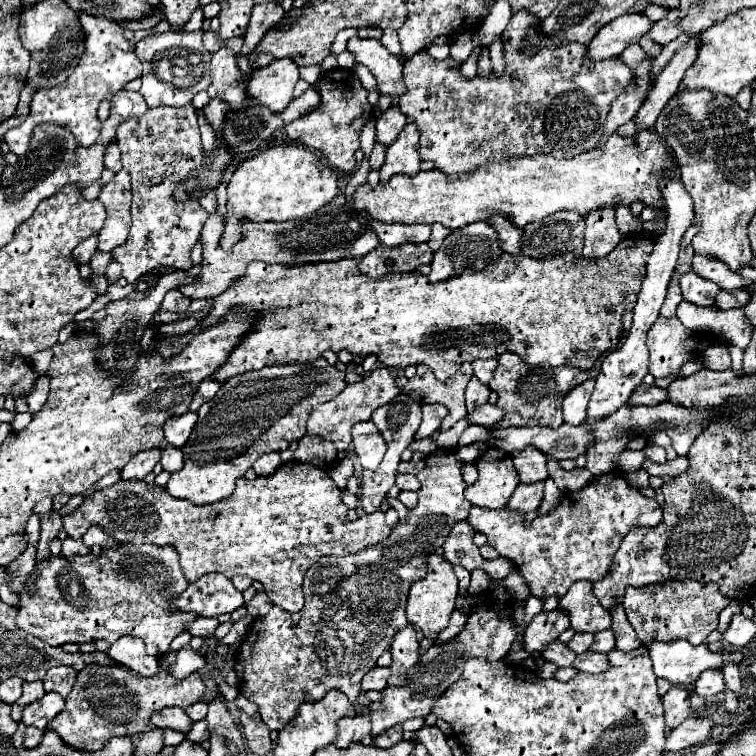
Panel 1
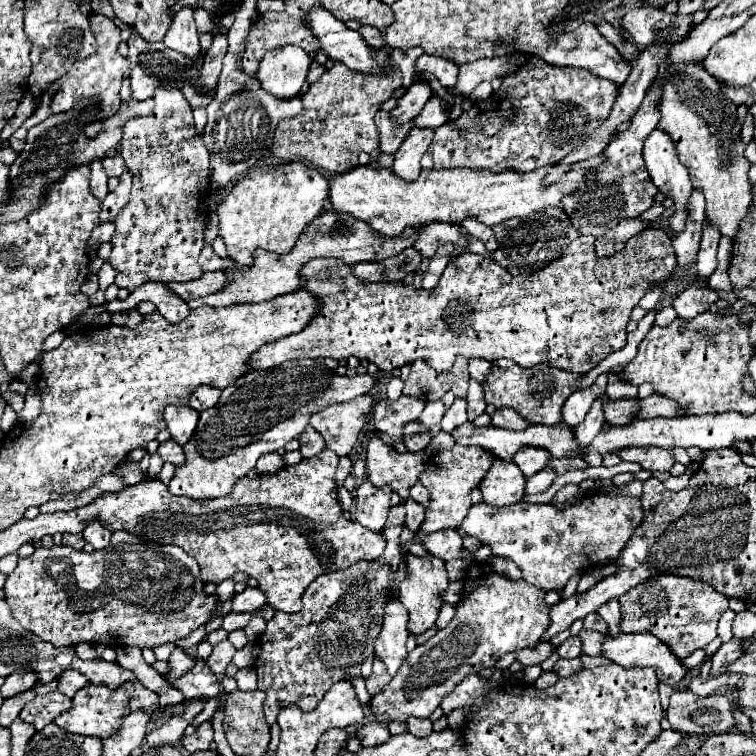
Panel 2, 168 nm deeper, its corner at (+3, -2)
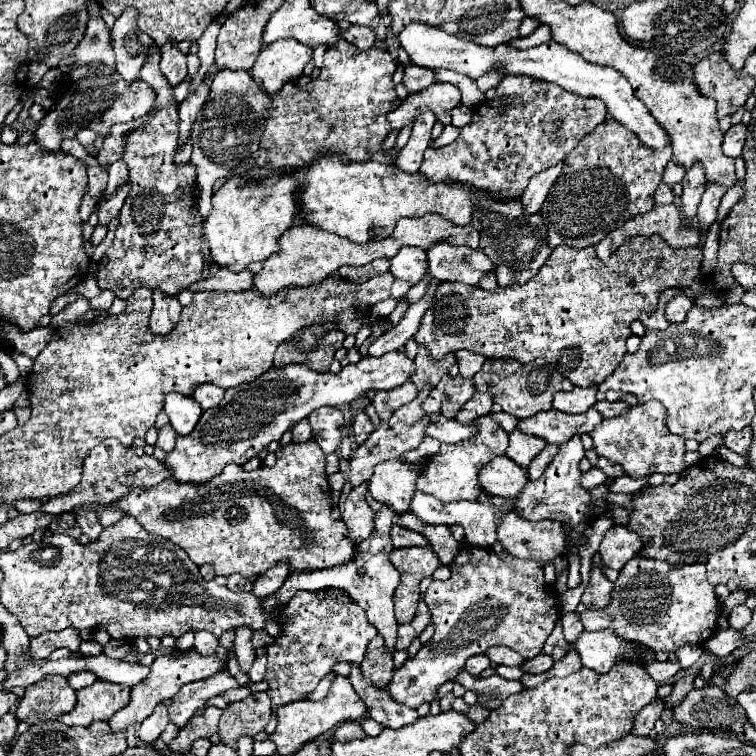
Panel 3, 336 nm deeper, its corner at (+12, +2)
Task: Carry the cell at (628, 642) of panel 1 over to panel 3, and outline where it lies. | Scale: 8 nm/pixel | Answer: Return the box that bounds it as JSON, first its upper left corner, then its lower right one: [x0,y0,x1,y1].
[582,565,612,609]

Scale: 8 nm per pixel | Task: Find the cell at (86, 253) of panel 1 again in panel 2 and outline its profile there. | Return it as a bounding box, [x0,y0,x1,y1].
[87,223,115,257]

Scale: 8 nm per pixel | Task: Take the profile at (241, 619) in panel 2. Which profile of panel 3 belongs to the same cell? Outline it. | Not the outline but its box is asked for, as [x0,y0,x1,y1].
[264,507,400,651]

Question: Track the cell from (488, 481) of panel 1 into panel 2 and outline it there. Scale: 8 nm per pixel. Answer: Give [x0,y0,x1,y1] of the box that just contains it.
[479,459,525,507]

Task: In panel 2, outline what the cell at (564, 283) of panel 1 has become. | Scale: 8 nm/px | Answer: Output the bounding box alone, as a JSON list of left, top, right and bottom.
[247,227,675,375]

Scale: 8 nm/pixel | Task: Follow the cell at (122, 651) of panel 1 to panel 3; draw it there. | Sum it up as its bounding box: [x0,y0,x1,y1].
[138,703,170,745]

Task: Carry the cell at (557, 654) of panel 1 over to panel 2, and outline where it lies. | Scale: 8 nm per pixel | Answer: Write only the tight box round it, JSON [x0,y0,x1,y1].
[517,641,555,665]

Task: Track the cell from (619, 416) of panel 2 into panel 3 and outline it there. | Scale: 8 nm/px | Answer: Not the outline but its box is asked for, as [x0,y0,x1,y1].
[518,409,602,445]

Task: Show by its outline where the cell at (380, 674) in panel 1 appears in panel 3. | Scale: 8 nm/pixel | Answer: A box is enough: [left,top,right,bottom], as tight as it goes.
[360,635,394,689]

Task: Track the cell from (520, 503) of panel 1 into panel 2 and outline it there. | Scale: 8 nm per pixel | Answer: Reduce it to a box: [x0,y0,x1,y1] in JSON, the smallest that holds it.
[525,465,555,495]

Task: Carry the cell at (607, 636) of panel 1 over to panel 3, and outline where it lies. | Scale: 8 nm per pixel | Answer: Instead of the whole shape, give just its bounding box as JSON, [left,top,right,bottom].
[560,613,584,643]

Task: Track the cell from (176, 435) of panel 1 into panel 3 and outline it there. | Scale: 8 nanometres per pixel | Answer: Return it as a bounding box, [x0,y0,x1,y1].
[164,393,202,435]

